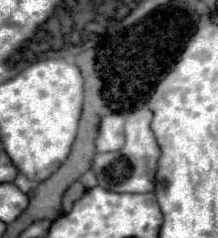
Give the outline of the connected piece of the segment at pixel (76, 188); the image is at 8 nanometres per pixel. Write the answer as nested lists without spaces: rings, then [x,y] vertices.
[[[73,183],[73,185],[65,191],[65,195],[63,195],[63,211],[69,213],[69,209],[73,207],[73,203],[75,203],[83,193],[85,193],[85,187],[83,187],[81,183]]]

